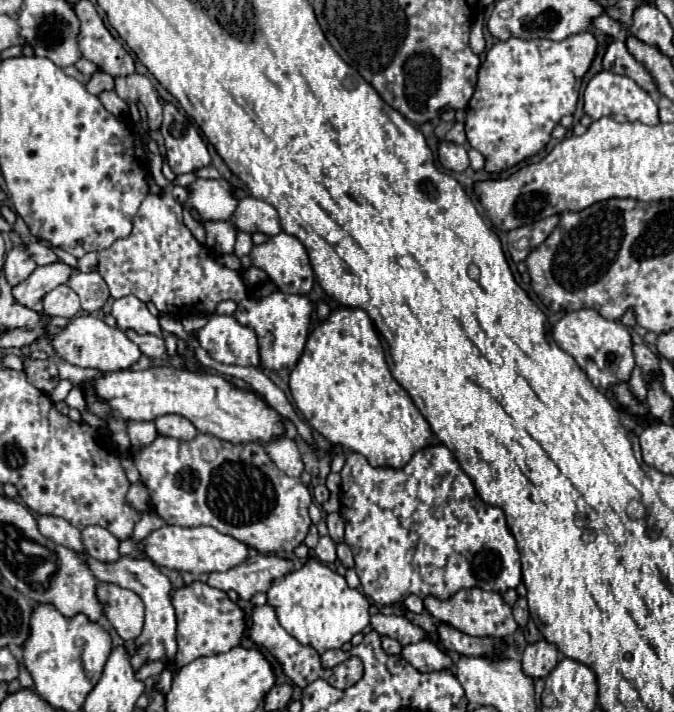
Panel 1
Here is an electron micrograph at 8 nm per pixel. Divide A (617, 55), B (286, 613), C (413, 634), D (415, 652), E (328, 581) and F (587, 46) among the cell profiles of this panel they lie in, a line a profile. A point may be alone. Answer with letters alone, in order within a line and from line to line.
A
B E
C
D
F

